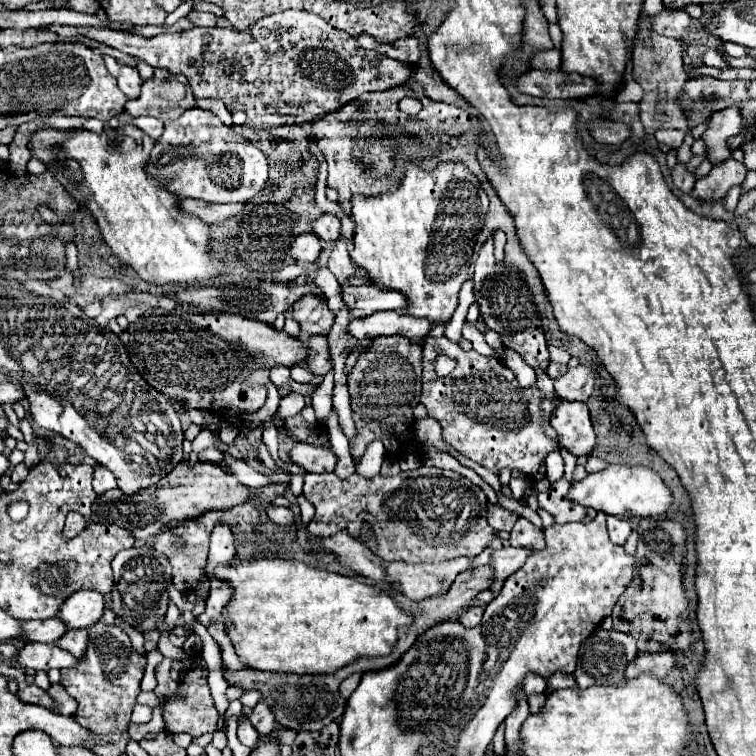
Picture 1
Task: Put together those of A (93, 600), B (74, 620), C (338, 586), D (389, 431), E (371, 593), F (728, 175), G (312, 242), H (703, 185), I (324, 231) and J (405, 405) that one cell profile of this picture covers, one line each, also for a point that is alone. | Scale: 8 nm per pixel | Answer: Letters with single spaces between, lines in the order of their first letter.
A B
C E
D J
F H
G
I

